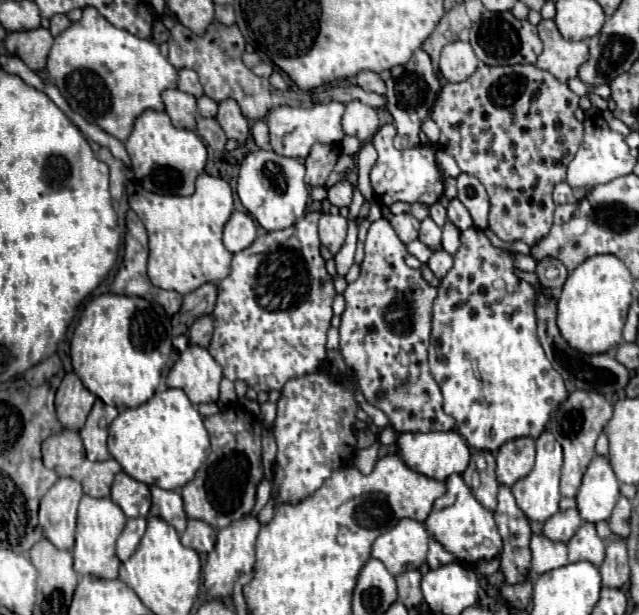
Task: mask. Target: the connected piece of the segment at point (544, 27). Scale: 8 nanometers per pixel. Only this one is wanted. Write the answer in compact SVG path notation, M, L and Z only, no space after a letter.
M540 20L538 32L544 44L544 50L538 56L536 66L540 70L550 72L560 82L574 78L578 72L578 66L588 58L588 44L562 38L554 20Z

